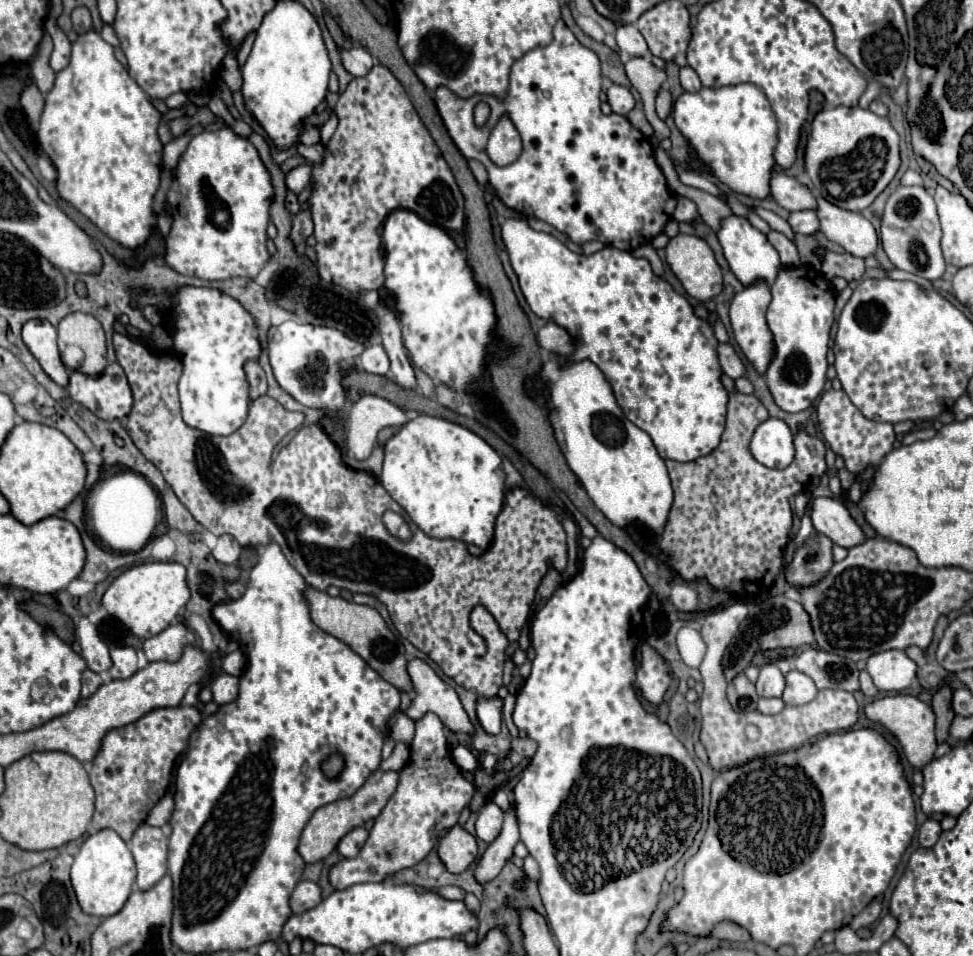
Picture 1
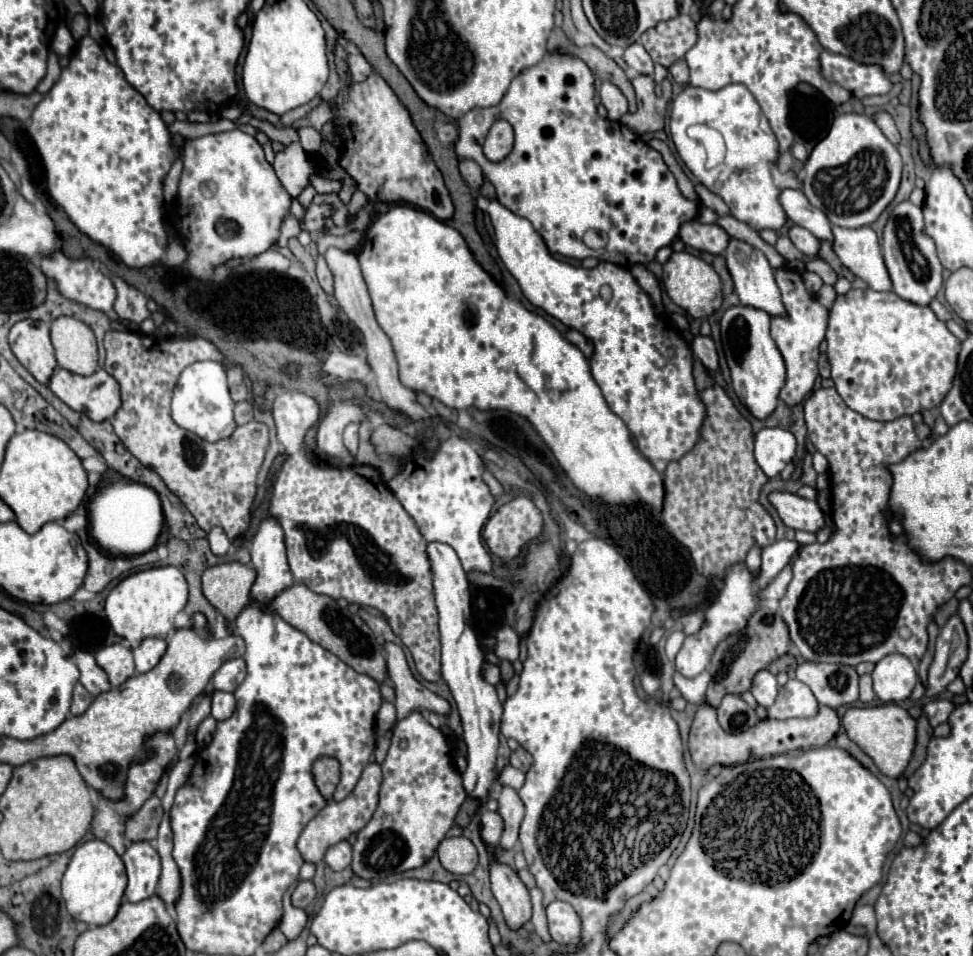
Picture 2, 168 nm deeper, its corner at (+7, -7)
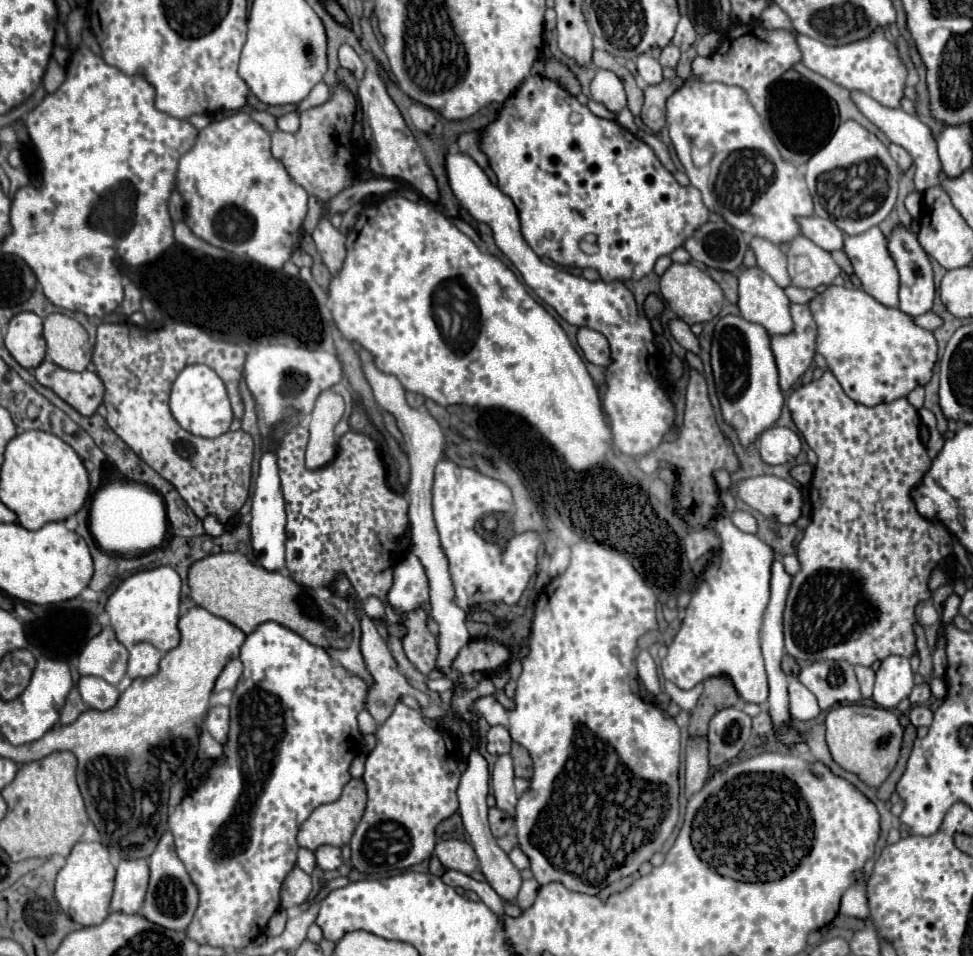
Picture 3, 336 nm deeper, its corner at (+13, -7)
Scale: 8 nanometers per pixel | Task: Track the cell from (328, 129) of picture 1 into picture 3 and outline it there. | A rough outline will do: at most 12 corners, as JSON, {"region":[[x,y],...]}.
{"region":[[300,111],[276,119],[280,131],[296,133]]}

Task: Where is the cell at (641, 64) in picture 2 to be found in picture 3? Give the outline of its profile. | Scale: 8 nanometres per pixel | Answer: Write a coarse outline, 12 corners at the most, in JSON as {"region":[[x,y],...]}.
{"region":[[652,55],[636,59],[638,75],[648,85],[664,81],[662,67]]}

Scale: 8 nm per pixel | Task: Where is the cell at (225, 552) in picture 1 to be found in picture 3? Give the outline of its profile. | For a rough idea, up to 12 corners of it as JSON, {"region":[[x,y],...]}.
{"region":[[214,515],[204,517],[204,529],[212,537],[224,533],[222,525]]}

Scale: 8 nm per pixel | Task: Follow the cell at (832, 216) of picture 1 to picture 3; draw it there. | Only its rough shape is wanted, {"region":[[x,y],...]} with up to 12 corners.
{"region":[[880,227],[846,237],[868,295],[898,307],[900,277]]}

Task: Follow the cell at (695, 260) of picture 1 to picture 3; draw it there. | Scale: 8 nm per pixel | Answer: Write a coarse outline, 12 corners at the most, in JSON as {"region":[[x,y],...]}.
{"region":[[672,263],[660,293],[688,325],[718,317],[720,285],[706,271]]}

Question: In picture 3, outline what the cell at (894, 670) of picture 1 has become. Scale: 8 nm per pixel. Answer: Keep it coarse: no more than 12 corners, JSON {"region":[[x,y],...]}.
{"region":[[890,655],[876,671],[874,701],[894,709],[914,687],[906,657]]}

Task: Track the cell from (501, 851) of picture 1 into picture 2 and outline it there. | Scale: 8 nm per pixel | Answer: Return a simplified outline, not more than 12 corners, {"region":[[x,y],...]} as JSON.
{"region":[[504,787],[498,813],[504,819],[500,849],[514,849],[524,817],[518,793]]}

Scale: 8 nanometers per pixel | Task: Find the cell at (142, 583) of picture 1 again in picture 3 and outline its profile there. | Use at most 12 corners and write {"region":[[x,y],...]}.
{"region":[[130,575],[108,599],[126,647],[180,643],[180,577]]}

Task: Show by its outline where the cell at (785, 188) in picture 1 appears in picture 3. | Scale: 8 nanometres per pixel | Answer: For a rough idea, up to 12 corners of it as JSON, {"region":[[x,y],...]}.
{"region":[[800,219],[800,229],[828,253],[844,249],[830,219]]}

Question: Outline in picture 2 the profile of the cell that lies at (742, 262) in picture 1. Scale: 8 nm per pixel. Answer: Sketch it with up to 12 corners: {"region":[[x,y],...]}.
{"region":[[730,239],[724,251],[742,305],[784,315],[762,251]]}

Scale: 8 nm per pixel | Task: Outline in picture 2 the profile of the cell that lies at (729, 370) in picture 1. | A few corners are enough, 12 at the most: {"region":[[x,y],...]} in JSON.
{"region":[[710,337],[692,341],[694,355],[710,371],[720,371],[718,353]]}

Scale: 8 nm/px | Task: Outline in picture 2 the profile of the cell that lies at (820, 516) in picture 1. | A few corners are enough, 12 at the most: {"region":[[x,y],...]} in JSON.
{"region":[[772,493],[770,503],[792,529],[818,533],[824,513],[816,501]]}

